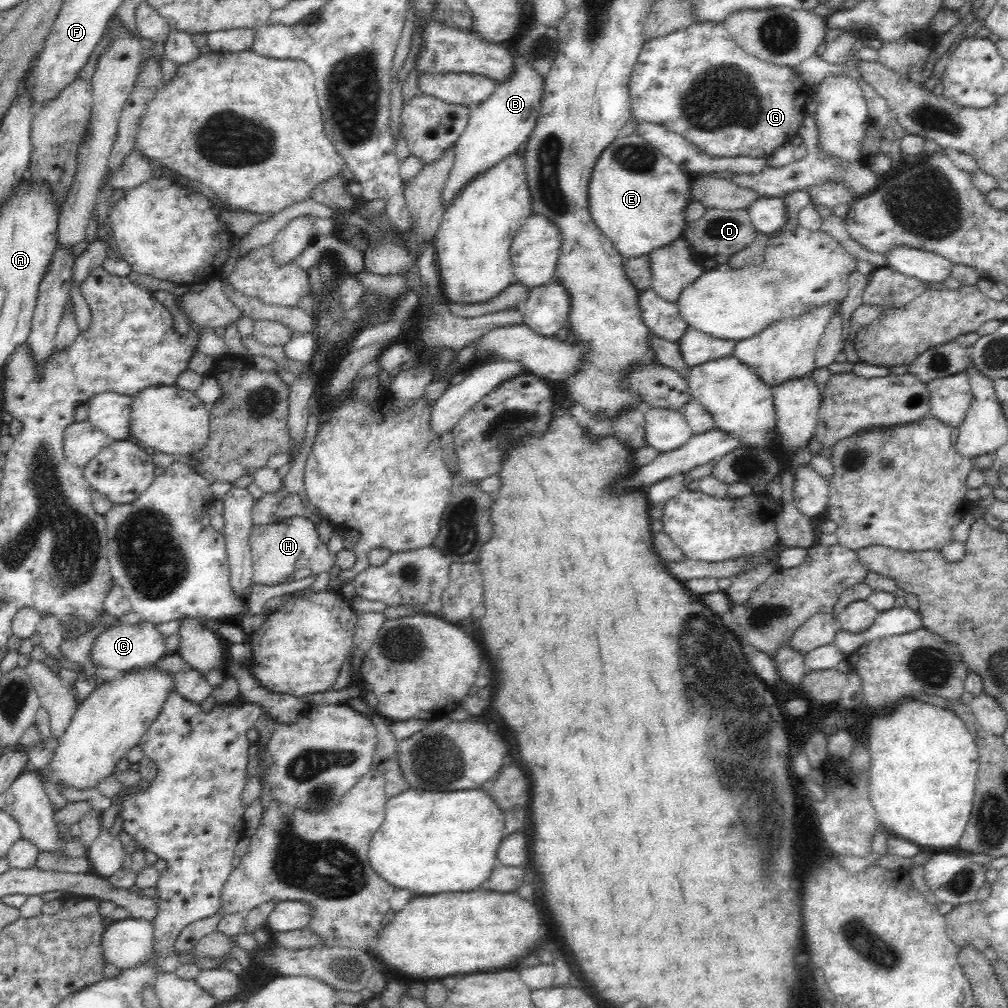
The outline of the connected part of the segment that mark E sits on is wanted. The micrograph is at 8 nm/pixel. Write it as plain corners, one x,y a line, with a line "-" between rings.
638,133
626,136
620,134
597,156
588,181
588,213
602,235
612,242
614,249
623,258
647,255
683,237
687,226
684,209
692,200
691,182
693,176
664,156

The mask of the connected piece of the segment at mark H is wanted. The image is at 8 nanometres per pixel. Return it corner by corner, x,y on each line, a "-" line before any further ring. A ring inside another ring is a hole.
294,516
280,519
270,526
258,526
251,528
250,547
252,547
252,564
254,567
254,584
274,585
292,576
297,568
310,568
316,574
329,574
330,570
337,566
336,557
328,551
326,544
320,541
316,529
311,521
304,517

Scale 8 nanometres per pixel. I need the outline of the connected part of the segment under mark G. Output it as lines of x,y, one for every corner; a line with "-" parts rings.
698,22
672,34
648,39
629,80
632,114
635,120
665,126
716,158
734,156
767,157
796,136
806,113
806,83
794,67
764,62
744,52
722,23

